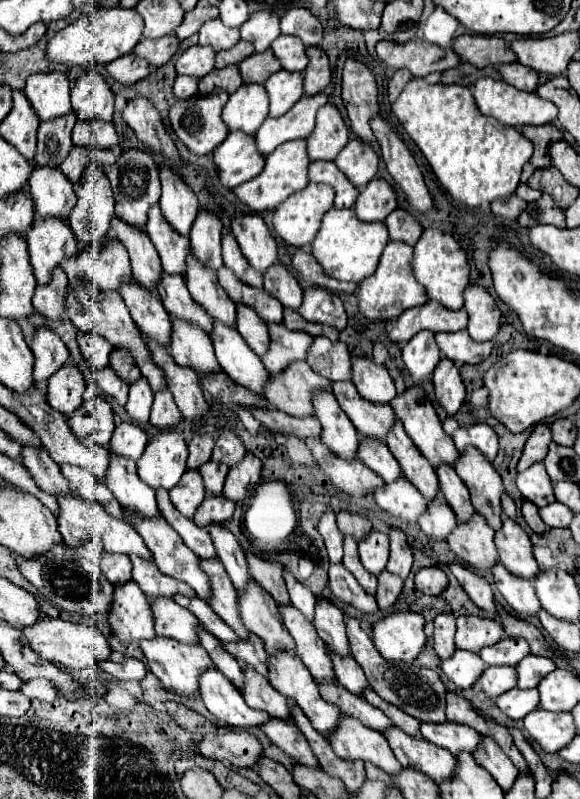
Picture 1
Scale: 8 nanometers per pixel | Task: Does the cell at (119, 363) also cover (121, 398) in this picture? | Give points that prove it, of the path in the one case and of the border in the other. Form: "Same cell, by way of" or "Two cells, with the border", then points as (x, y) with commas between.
Two cells, with the border (109, 366), (111, 366), (111, 369), (113, 371), (115, 371), (117, 377), (120, 377), (125, 383), (128, 383), (129, 385)

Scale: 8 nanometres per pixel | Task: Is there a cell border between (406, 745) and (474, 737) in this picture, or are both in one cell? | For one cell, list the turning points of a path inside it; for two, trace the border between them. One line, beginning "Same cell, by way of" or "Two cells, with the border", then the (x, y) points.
Two cells, with the border (421, 737), (423, 739), (426, 739), (429, 743), (434, 743), (437, 747), (442, 747), (444, 750), (450, 751), (456, 758), (458, 758)

